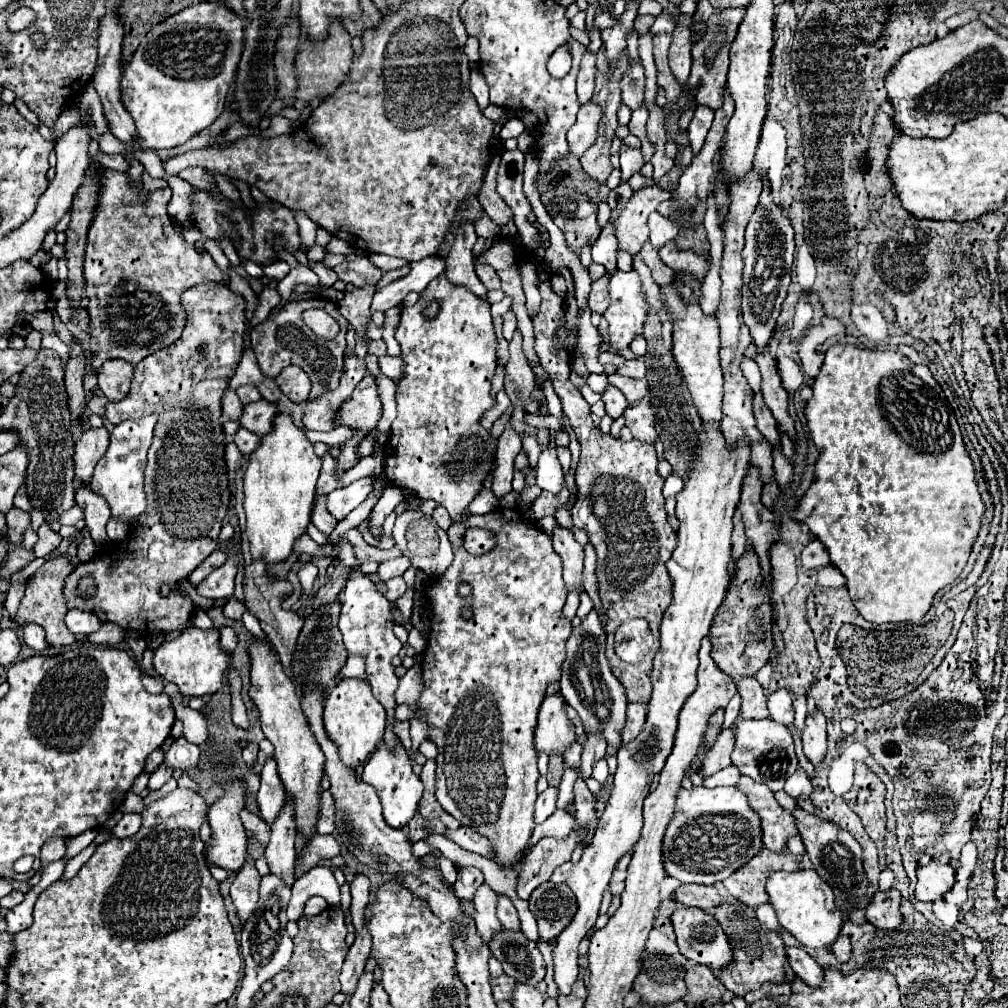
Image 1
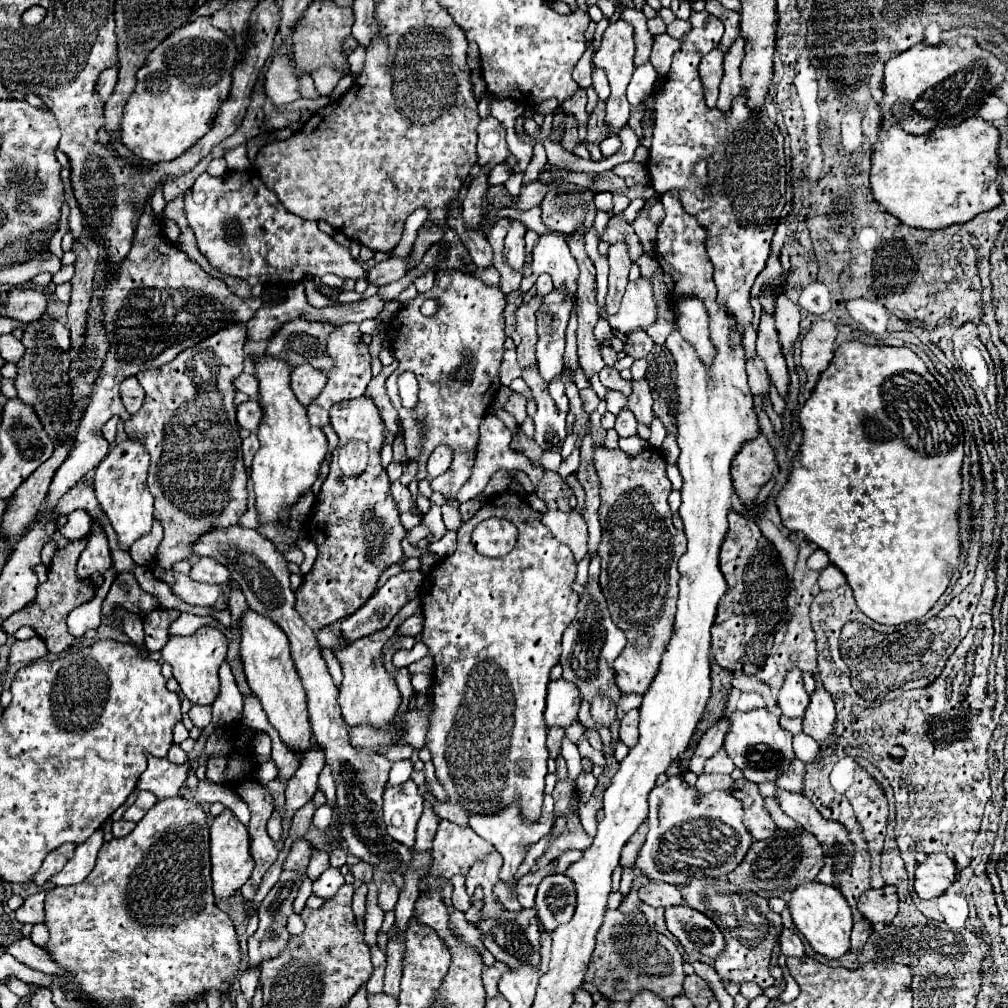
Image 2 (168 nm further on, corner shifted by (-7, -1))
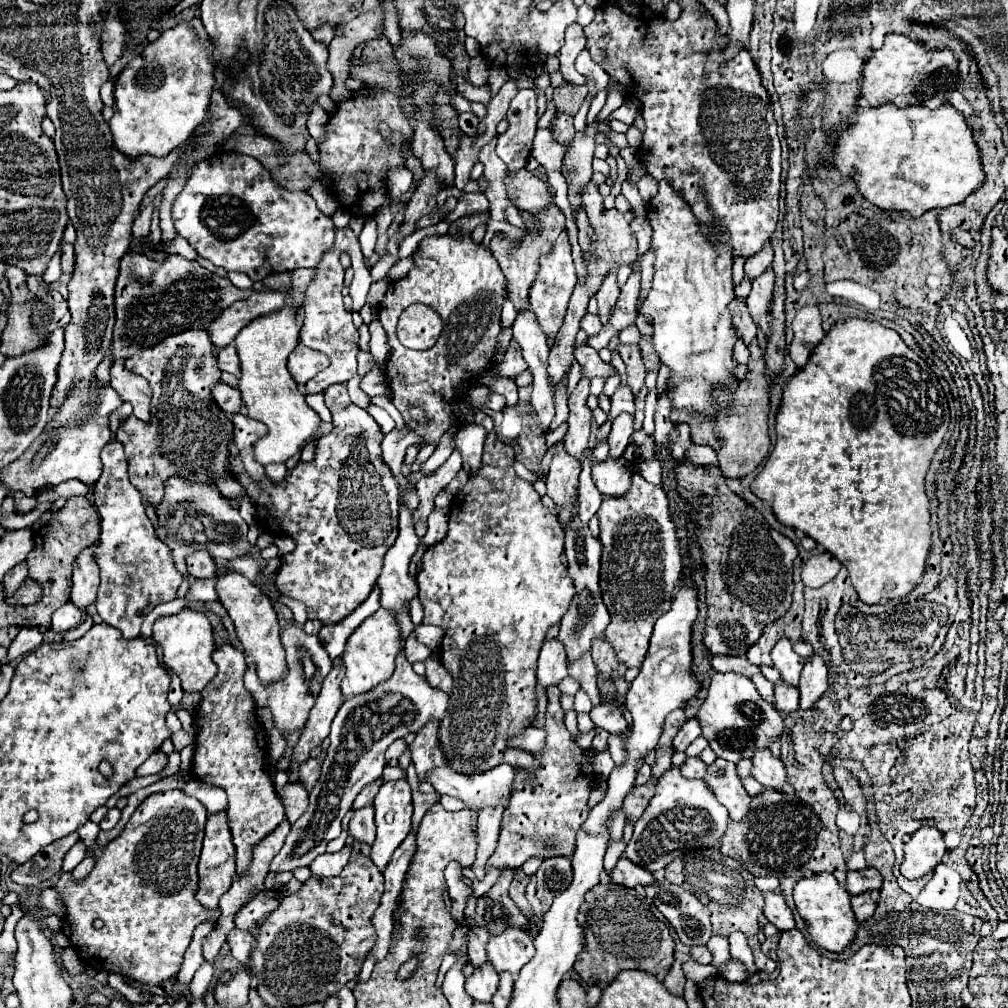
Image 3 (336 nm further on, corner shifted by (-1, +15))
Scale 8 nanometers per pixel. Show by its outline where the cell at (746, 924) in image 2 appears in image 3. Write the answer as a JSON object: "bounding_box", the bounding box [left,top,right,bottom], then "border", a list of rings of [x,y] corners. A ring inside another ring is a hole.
{"bounding_box":[665,848,777,972],"border":[[[713,848],[693,850],[683,856],[677,856],[673,864],[665,866],[665,878],[693,892],[709,908],[713,930],[717,934],[729,936],[735,930],[743,932],[749,940],[749,946],[753,950],[755,964],[759,970],[765,970],[765,972],[775,970],[777,964],[761,952],[761,944],[757,940],[757,932],[759,932],[757,916],[761,914],[761,908],[763,908],[763,896],[761,896],[761,890],[753,882],[753,874],[747,872],[741,862],[737,862],[735,858],[723,856],[719,850],[713,850]]]}

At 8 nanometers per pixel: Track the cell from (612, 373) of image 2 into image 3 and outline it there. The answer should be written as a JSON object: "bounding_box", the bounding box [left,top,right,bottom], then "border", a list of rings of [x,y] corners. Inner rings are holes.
{"bounding_box":[575,342,615,378],"border":[[[579,342],[577,348],[575,348],[575,360],[579,362],[581,376],[585,376],[585,378],[595,378],[595,376],[609,378],[615,370],[611,364],[603,362],[593,348],[583,346],[583,342]]]}

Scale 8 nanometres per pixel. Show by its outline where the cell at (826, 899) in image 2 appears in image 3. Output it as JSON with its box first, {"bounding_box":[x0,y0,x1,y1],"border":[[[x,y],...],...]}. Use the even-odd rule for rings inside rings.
{"bounding_box":[793,874,859,954],"border":[[[815,874],[811,878],[801,878],[793,890],[793,898],[815,946],[839,954],[855,940],[859,922],[851,908],[851,894],[831,874]]]}

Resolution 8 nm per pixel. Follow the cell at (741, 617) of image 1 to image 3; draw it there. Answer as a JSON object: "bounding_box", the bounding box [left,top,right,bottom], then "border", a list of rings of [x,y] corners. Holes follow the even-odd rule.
{"bounding_box":[675,460,797,656],"border":[[[687,460],[675,464],[677,492],[679,496],[691,504],[691,520],[697,524],[695,540],[701,548],[703,564],[705,564],[705,584],[707,584],[707,620],[705,620],[705,636],[703,644],[711,654],[725,656],[745,656],[747,650],[759,640],[763,628],[777,618],[785,616],[791,606],[793,594],[793,560],[797,558],[795,544],[773,530],[763,514],[739,498],[729,490],[721,470],[717,466],[695,466]]]}

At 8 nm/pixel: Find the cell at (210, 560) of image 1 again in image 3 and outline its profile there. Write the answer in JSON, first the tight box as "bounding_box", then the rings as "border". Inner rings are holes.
{"bounding_box":[185,550,215,578],"border":[[[197,550],[191,556],[185,558],[187,562],[187,572],[193,578],[213,578],[215,576],[215,560],[205,552]]]}

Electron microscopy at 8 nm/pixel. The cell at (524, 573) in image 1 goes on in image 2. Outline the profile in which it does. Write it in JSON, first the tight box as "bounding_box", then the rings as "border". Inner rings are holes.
{"bounding_box":[421,492,579,822],"border":[[[503,492],[495,498],[491,498],[483,508],[479,508],[479,512],[469,522],[465,522],[459,528],[455,554],[439,560],[437,566],[425,576],[423,586],[421,586],[421,606],[423,606],[423,618],[425,618],[421,640],[429,646],[431,656],[435,658],[435,672],[433,672],[433,686],[431,686],[433,710],[431,710],[431,716],[429,716],[429,732],[427,732],[427,748],[431,750],[431,756],[433,756],[435,776],[437,776],[439,784],[443,786],[443,790],[447,792],[447,796],[455,798],[467,812],[493,814],[493,812],[501,812],[501,810],[515,804],[519,808],[523,820],[527,820],[527,822],[539,820],[541,806],[543,806],[543,788],[545,788],[543,780],[547,776],[547,760],[549,760],[549,752],[547,752],[547,746],[545,746],[547,726],[545,726],[545,720],[543,720],[543,710],[545,710],[549,674],[551,674],[551,668],[555,664],[559,664],[561,636],[567,630],[567,626],[573,622],[573,618],[577,614],[577,602],[579,602],[579,596],[571,588],[571,584],[575,582],[575,572],[577,572],[577,564],[573,560],[573,554],[565,544],[555,540],[555,536],[549,532],[549,528],[543,526],[541,516],[543,514],[533,510],[523,496],[517,496],[513,492]],[[487,518],[503,518],[503,520],[513,522],[519,528],[515,548],[503,558],[485,558],[485,556],[473,552],[471,532],[475,530],[475,526],[479,522],[483,522]]]}

